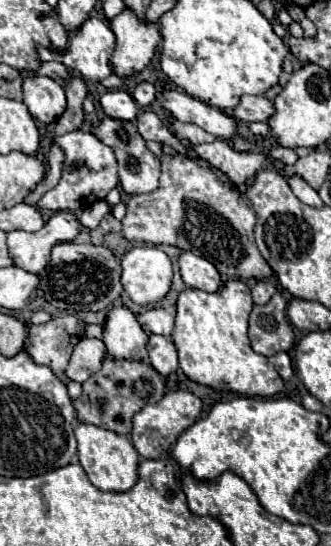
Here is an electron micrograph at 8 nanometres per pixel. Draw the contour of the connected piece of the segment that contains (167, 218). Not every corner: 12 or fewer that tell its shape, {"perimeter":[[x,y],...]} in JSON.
{"perimeter":[[159,157],[127,197],[125,239],[175,245],[221,275],[269,277],[255,211],[221,169]]}

